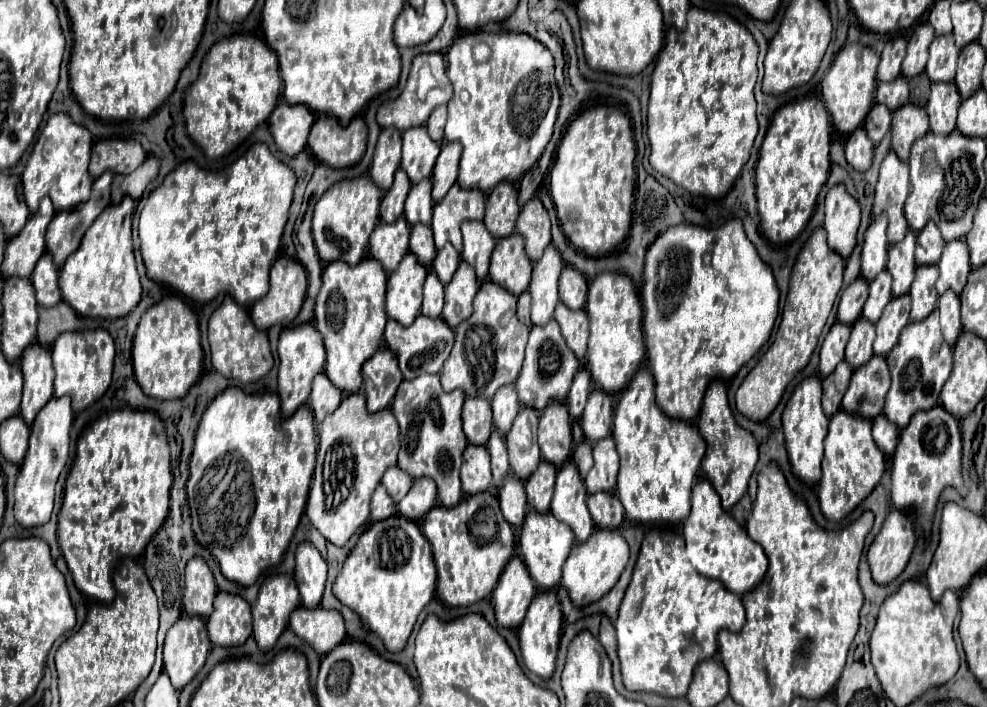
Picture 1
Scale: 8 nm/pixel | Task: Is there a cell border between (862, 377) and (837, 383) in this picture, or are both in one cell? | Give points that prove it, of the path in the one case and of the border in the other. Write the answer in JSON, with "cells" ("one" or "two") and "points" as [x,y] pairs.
{"cells":"two","points":[[842,409],[841,404],[843,401],[843,396],[845,396],[845,394],[847,393],[853,369]]}

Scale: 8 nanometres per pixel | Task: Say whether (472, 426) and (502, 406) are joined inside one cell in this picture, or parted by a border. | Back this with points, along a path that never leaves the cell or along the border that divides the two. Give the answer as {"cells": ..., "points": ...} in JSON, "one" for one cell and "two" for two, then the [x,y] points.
{"cells":"two","points":[[491,401],[494,429]]}

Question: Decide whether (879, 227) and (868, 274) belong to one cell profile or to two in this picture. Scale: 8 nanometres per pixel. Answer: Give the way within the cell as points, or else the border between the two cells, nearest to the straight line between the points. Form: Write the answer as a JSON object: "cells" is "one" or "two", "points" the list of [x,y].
{"cells":"one","points":[[875,269]]}

